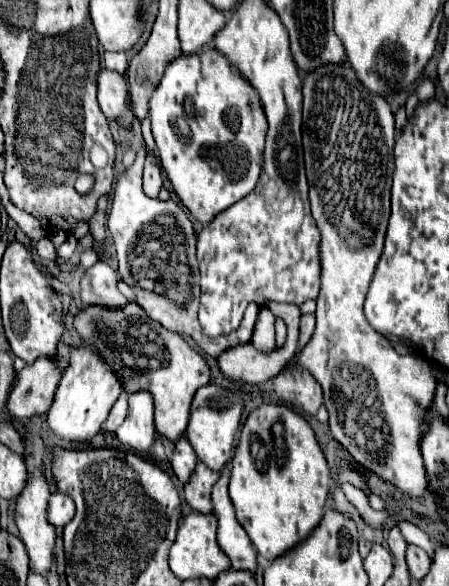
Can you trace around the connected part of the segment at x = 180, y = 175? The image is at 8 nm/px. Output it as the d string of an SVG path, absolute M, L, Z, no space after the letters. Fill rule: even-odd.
M206 46L198 54L182 54L166 64L162 80L150 98L150 120L160 164L166 170L174 192L180 196L182 204L198 222L210 224L214 216L218 216L254 190L262 172L266 116L262 116L258 92L254 92L254 88L250 88L250 84L246 84L246 80L242 80L242 76L238 76L238 72L230 68L230 64L226 64L226 56L222 56L218 48ZM178 118L182 118L190 126L192 136L188 142L182 142L176 134L174 120Z

